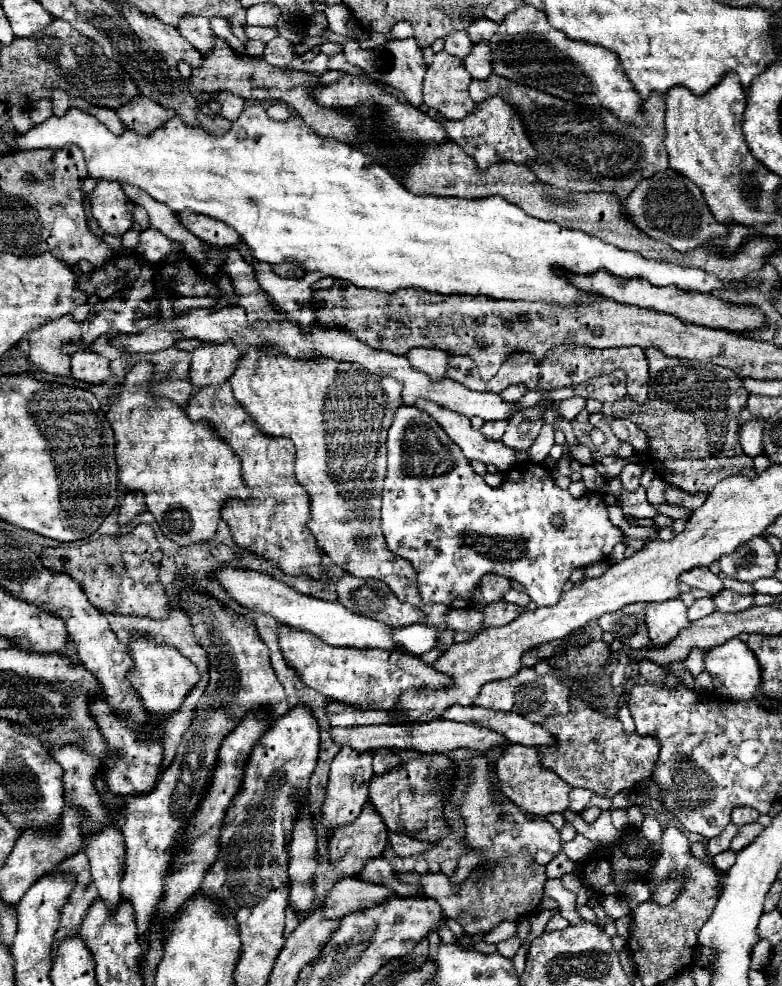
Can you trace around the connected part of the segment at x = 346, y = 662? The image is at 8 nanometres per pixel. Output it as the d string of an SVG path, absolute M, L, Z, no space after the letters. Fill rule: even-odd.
M294 628L280 632L280 648L292 668L298 670L304 684L338 702L356 704L360 708L394 708L400 696L416 686L448 688L452 678L438 672L432 664L422 662L408 652L380 652L376 648L358 650L348 646L330 646L318 636Z

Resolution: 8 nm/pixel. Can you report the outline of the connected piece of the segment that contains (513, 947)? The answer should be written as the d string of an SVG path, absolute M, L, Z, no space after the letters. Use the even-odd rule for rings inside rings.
M514 936L514 938L508 938L508 940L500 942L500 944L496 944L496 948L498 948L498 952L500 952L502 956L512 958L512 956L516 954L516 950L520 948L520 940L518 940L518 936Z

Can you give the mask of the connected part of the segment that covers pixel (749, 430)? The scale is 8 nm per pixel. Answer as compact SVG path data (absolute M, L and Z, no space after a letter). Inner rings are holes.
M754 418L754 420L746 422L746 424L742 424L740 444L742 444L744 452L748 452L748 456L762 454L762 450L764 450L762 434L764 434L764 420L762 418Z

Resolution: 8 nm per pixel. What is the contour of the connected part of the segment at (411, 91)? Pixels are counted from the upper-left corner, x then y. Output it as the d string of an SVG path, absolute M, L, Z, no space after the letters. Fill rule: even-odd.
M346 38L342 42L344 46L344 56L350 64L360 66L364 74L368 74L374 80L382 80L384 84L390 84L394 88L398 88L412 106L420 106L422 104L422 80L426 74L426 64L422 58L422 50L418 46L418 42L414 38L406 38L406 40L388 40L378 48L366 50L362 48L356 40Z

